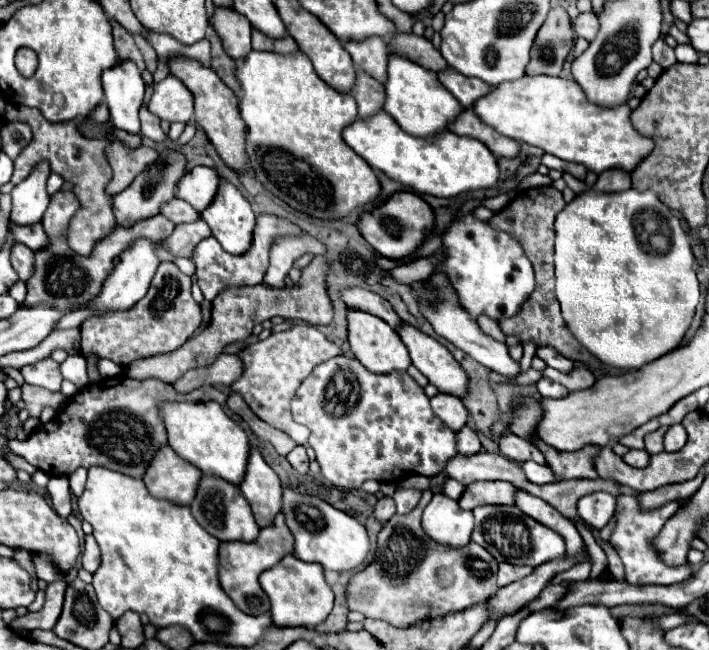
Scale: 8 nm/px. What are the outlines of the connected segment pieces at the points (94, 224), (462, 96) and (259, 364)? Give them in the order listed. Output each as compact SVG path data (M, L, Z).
M6 104L6 114L4 116L12 118L12 120L26 120L26 124L30 124L30 128L34 132L32 142L14 160L12 184L22 182L40 160L50 160L52 172L60 174L66 182L74 184L74 194L78 196L78 200L82 204L82 210L70 222L68 244L76 254L88 256L92 246L100 238L104 238L108 232L112 232L112 228L116 226L110 196L104 192L104 186L108 184L108 180L112 176L110 166L104 158L104 146L106 146L106 142L117 139L124 140L124 144L136 148L136 146L140 146L140 136L134 136L134 134L128 134L128 132L114 128L113 134L109 135L107 140L90 140L90 138L86 138L78 132L76 120L66 120L66 122L52 124L52 122L44 120L44 116L40 116L38 108L24 108L24 106L18 106L18 104L12 106L12 112L10 112L10 104Z
M446 66L446 70L438 72L438 76L440 76L440 82L460 100L460 104L464 108L470 108L480 96L484 96L492 90L492 86L482 82L480 78L460 76L460 72L452 70L452 66Z
M296 324L286 332L278 332L278 334L272 332L266 340L246 346L238 354L244 362L244 374L234 382L231 388L246 400L246 404L252 408L252 412L260 420L286 432L296 444L306 444L310 432L302 424L294 422L290 412L290 400L294 398L302 380L314 370L314 366L338 354L342 354L342 350L330 340L326 340L326 336L318 332L314 326Z

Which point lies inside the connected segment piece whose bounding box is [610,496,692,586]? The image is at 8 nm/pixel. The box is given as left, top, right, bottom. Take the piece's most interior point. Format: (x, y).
(632, 537)

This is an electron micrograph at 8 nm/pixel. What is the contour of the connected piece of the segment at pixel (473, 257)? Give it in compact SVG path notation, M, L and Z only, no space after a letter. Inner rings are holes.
M468 214L464 220L454 220L448 226L442 248L446 250L448 258L436 268L436 272L448 274L460 302L464 308L468 308L472 318L478 318L480 314L488 314L494 320L514 316L520 304L528 300L534 290L534 270L518 240L506 232L490 228L472 214Z

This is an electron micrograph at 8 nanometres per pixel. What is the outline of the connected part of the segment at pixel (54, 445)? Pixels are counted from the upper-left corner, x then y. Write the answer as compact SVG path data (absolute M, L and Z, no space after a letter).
M118 376L88 384L68 398L56 418L40 426L28 440L10 440L8 448L24 456L32 466L48 476L72 474L76 468L102 466L132 478L142 478L156 452L168 444L168 432L160 416L164 402L208 402L214 400L226 410L226 394L214 386L200 386L188 394L174 392L172 384L162 380L134 380Z

